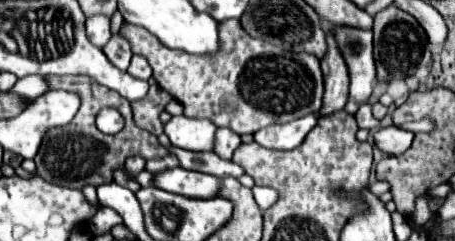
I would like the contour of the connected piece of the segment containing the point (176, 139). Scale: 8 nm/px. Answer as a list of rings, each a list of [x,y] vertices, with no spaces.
[[[185,115],[171,117],[171,121],[165,123],[165,133],[171,139],[171,143],[175,147],[189,149],[189,151],[213,151],[215,131],[217,131],[217,127],[209,119],[193,119],[193,117],[185,117]]]

